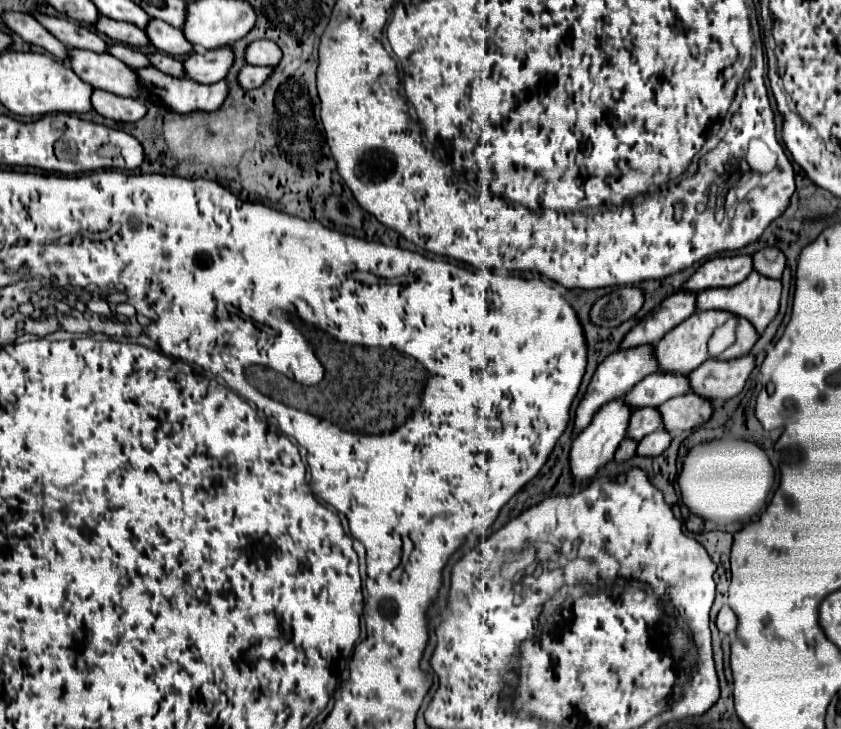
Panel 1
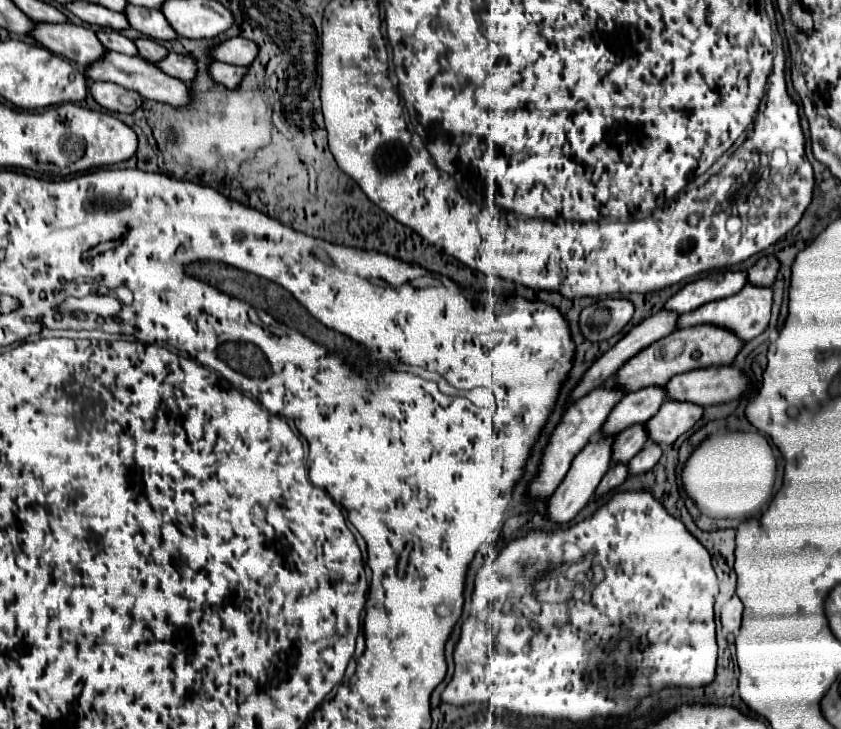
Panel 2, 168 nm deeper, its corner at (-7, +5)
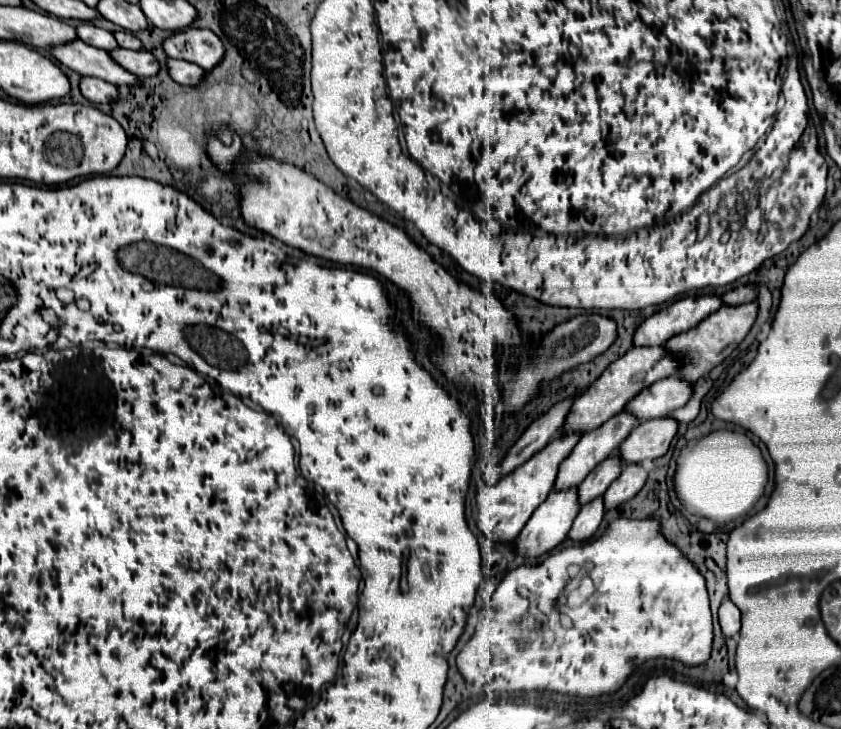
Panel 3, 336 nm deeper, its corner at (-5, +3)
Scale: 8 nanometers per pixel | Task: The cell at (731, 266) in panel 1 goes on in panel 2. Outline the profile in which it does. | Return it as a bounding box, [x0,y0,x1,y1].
[665,271,747,315]

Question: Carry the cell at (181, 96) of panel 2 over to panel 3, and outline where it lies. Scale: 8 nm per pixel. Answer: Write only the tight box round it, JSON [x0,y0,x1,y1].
[51,41,139,85]

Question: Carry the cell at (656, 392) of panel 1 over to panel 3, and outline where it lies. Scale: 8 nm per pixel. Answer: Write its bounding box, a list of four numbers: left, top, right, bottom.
[553,413,637,491]

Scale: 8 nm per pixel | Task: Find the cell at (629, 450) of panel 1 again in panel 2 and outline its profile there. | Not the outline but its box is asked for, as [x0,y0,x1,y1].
[597,463,629,497]

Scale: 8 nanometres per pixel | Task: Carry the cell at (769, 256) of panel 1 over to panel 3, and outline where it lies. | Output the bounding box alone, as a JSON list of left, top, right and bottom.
[721,285,755,305]

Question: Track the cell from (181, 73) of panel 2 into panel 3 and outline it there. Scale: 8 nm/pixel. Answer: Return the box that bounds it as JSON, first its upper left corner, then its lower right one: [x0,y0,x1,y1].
[109,49,159,77]

